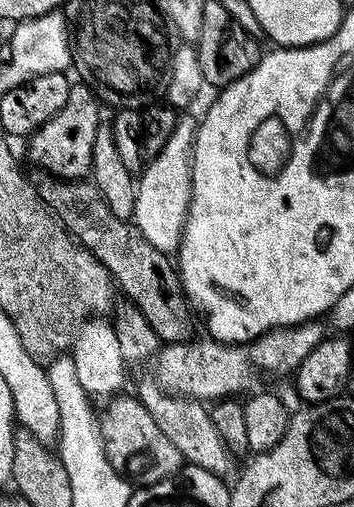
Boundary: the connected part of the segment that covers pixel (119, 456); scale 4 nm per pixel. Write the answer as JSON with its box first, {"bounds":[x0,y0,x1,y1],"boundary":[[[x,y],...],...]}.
{"bounds":[98,394,182,486],"boundary":[[[117,394],[107,401],[104,413],[98,416],[98,427],[100,430],[100,441],[104,443],[104,453],[114,466],[114,470],[129,481],[143,486],[162,482],[170,478],[182,467],[182,457],[178,446],[162,434],[162,430],[150,418],[150,410],[135,395],[124,396]]]}

